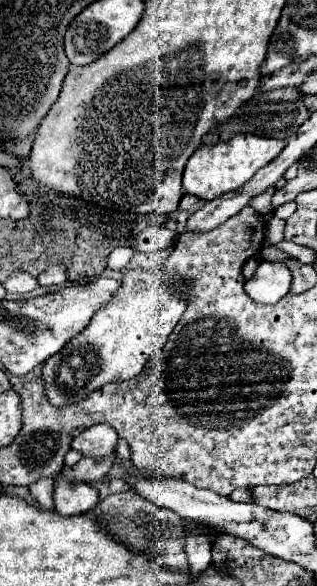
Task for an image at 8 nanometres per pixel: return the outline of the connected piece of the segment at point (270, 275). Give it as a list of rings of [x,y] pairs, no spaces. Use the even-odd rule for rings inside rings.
[[[261,262],[253,274],[253,278],[249,278],[245,282],[245,292],[259,304],[275,304],[279,302],[291,288],[291,274],[289,268],[281,262]]]

